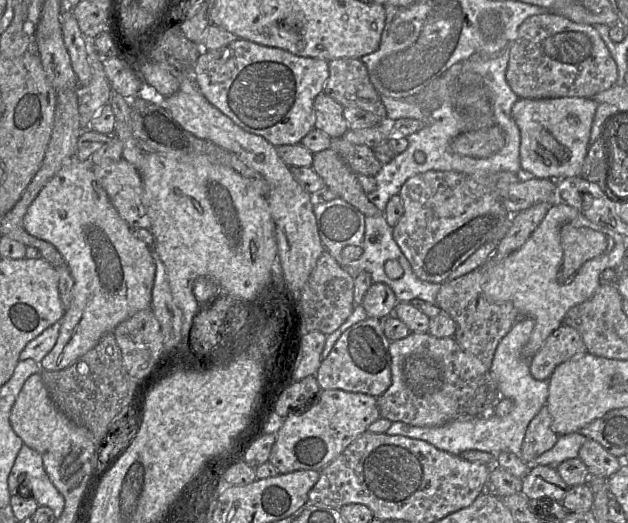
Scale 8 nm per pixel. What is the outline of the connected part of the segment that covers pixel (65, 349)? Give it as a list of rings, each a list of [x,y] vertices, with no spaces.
[[[77,152],[74,161],[64,165],[41,189],[29,206],[23,223],[29,234],[57,248],[74,280],[71,304],[60,319],[61,328],[54,347],[40,363],[42,370],[58,371],[69,367],[96,346],[105,334],[112,333],[119,323],[151,308],[156,267],[150,247],[133,236],[132,229],[110,202],[92,167],[77,160]]]

